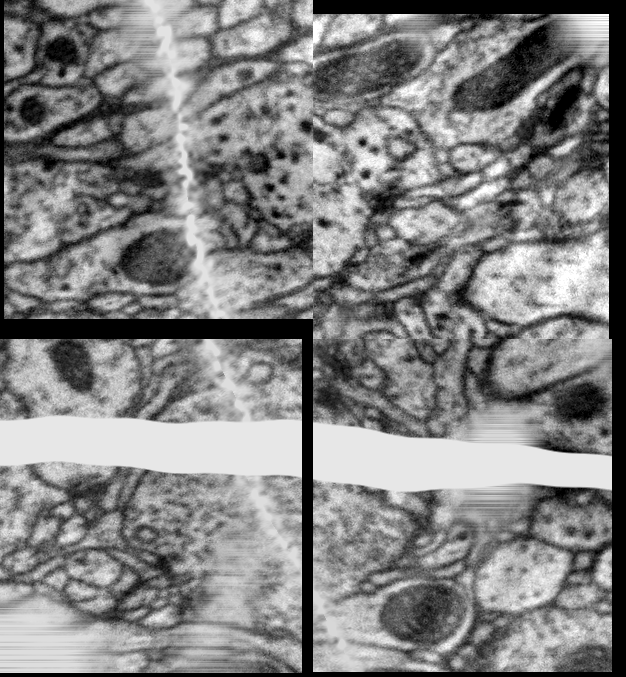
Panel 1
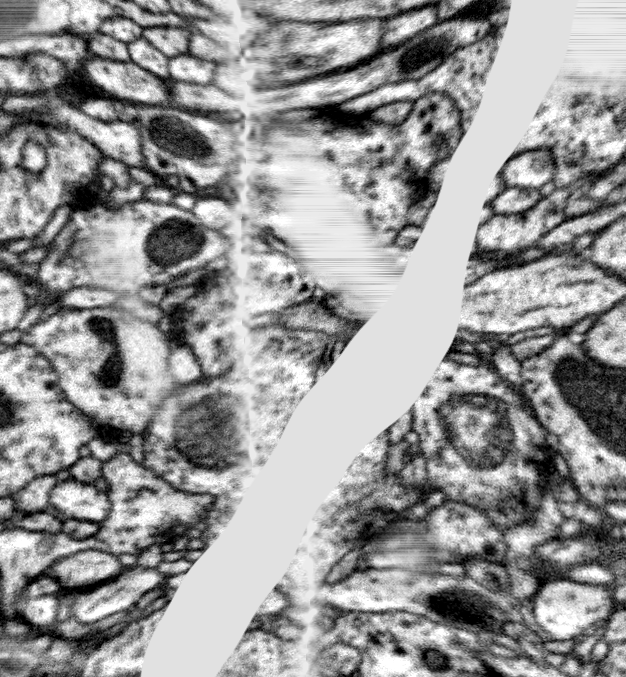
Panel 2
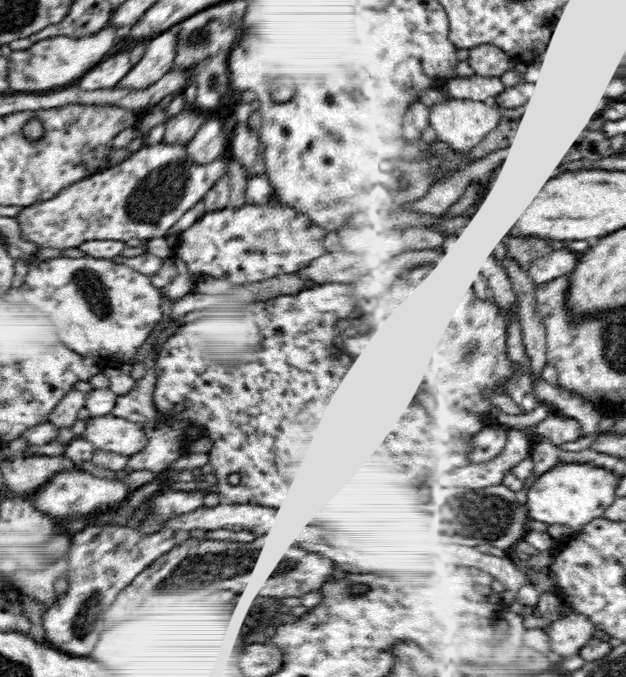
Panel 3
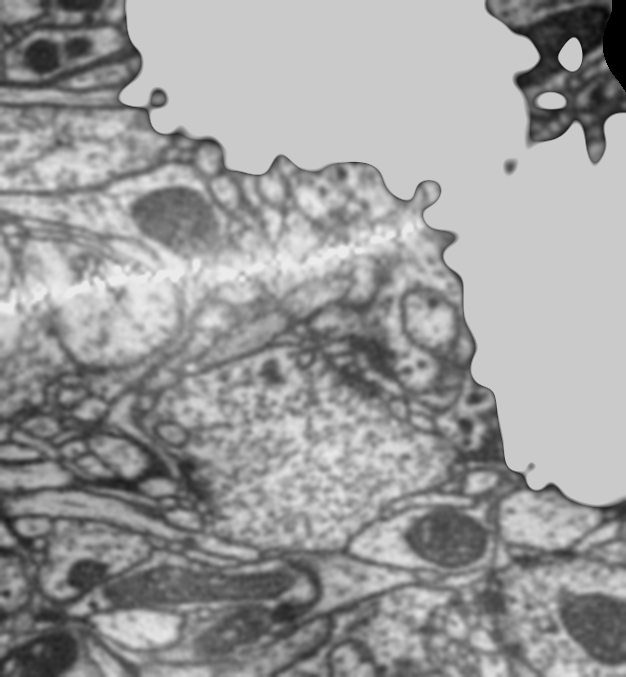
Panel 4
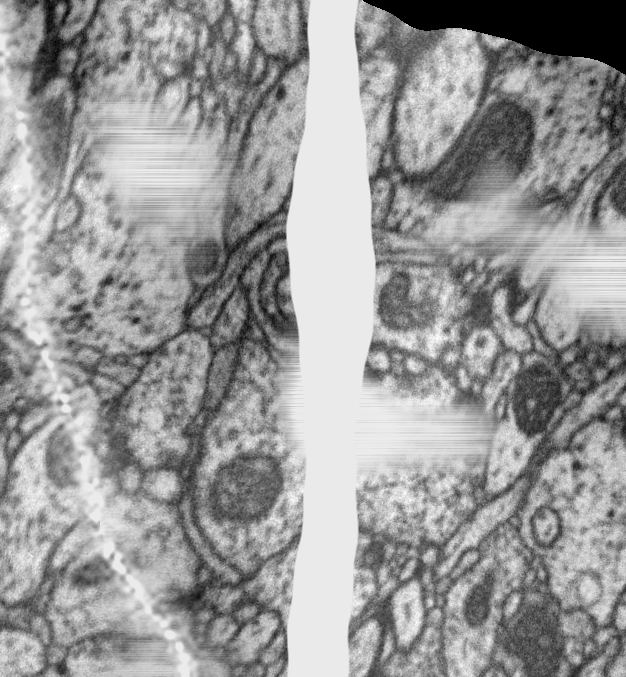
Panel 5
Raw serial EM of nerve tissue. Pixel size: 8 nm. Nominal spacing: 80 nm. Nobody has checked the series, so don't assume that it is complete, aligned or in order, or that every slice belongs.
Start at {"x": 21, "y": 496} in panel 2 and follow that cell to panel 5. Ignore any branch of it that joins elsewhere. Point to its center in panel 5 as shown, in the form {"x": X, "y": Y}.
{"x": 214, "y": 671}

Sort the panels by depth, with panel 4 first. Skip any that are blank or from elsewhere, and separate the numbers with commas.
4, 1, 3, 5, 2

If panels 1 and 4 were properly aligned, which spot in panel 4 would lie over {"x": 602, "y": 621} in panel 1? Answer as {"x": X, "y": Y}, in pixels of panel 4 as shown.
{"x": 615, "y": 576}

